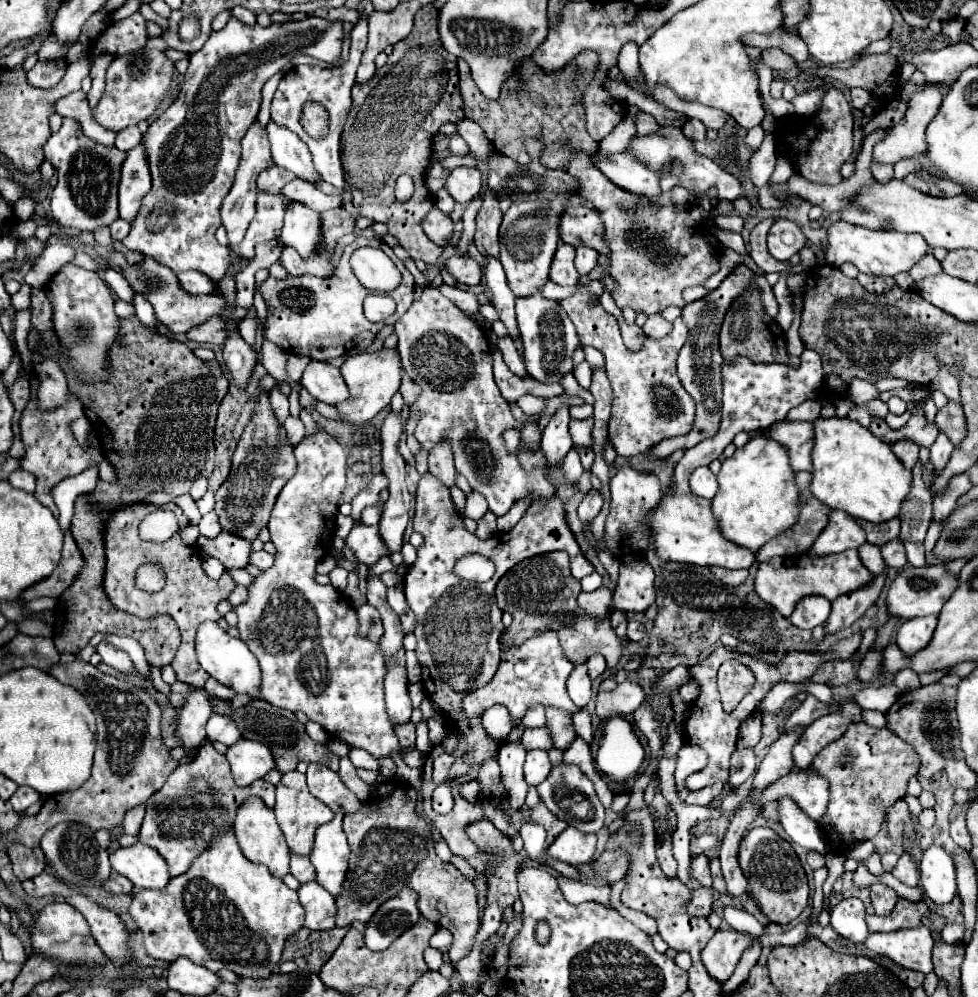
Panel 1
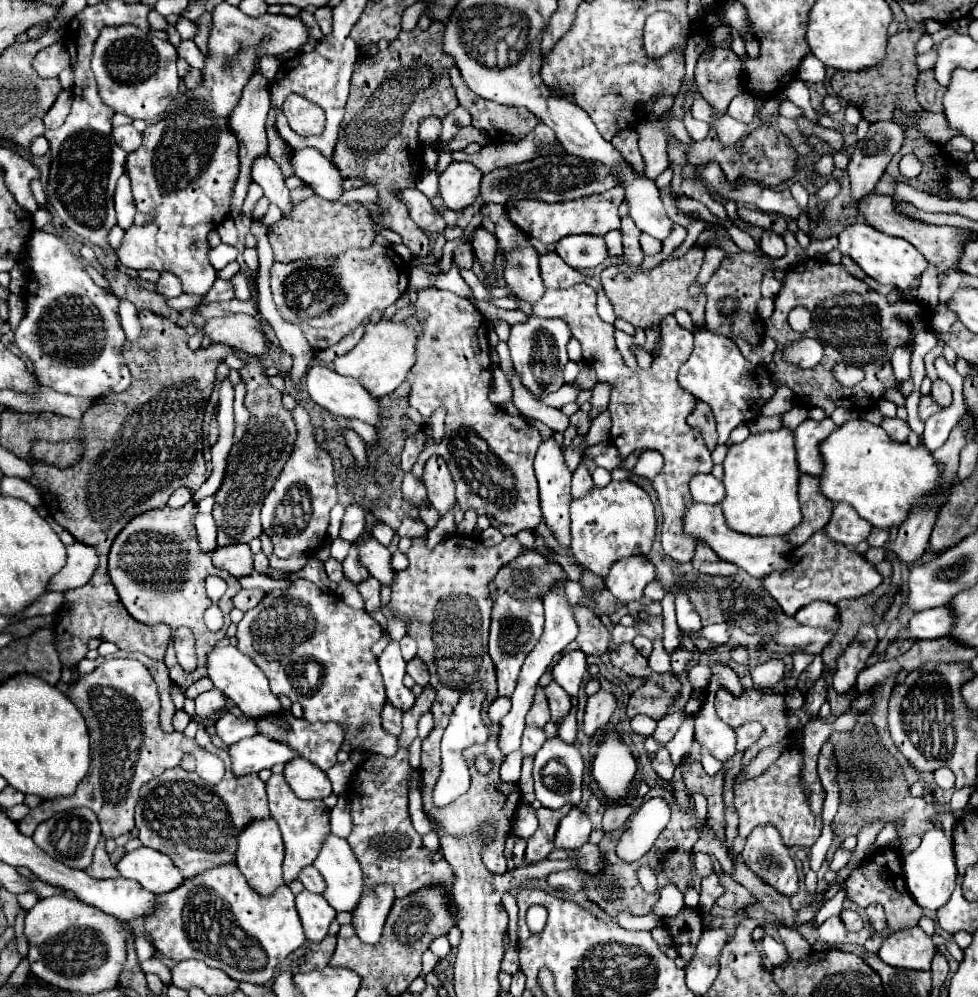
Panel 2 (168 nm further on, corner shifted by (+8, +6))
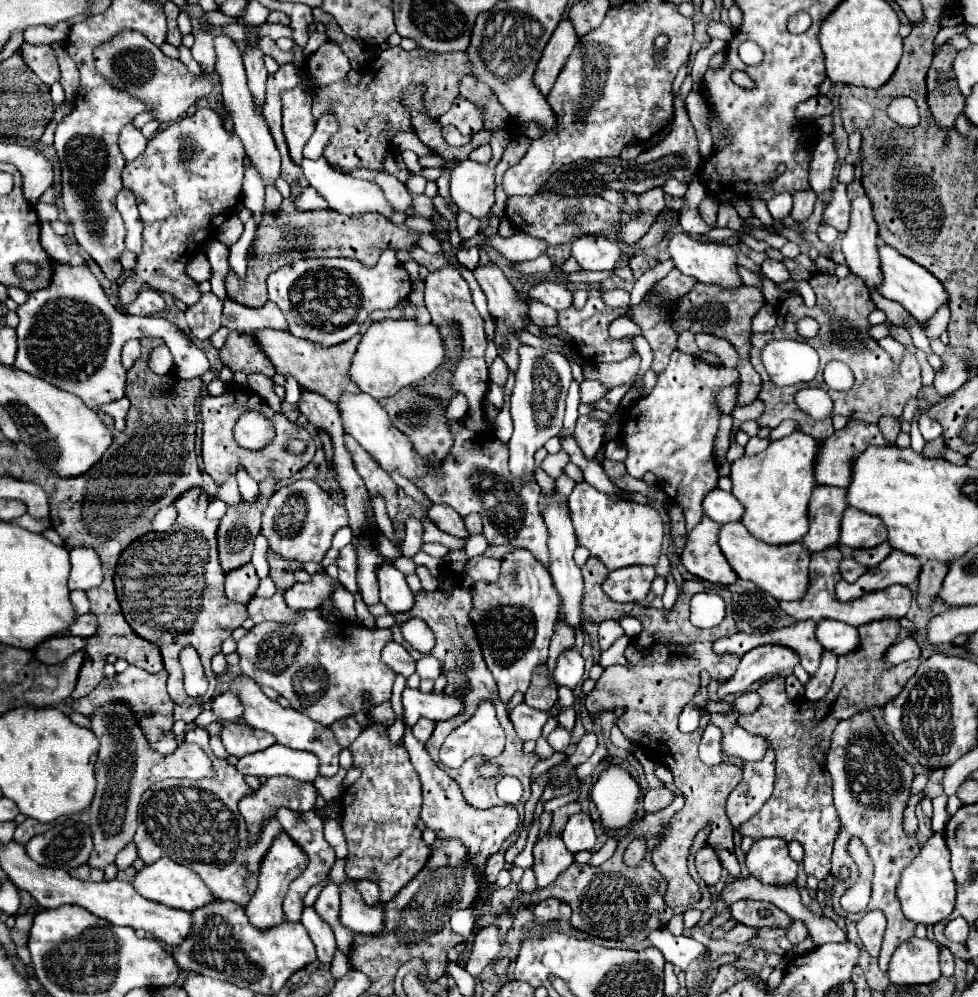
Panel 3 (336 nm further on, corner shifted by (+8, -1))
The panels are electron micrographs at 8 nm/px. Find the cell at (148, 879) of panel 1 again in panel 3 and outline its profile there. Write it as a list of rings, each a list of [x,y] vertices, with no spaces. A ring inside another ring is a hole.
[[[160,858],[156,864],[144,866],[144,870],[140,870],[136,874],[132,886],[146,900],[154,900],[154,902],[160,902],[160,904],[166,904],[166,906],[172,906],[172,908],[182,908],[182,910],[198,910],[206,904],[220,900],[218,896],[212,894],[212,890],[202,882],[202,878],[194,870],[190,870],[188,866],[176,864],[170,858]]]

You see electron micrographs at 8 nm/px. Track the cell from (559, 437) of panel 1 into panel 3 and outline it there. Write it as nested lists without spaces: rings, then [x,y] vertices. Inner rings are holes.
[[[552,494],[546,496],[548,498],[548,510],[544,512],[544,522],[546,522],[546,528],[550,530],[550,540],[548,540],[548,546],[550,546],[550,576],[554,580],[554,588],[558,590],[558,594],[562,596],[562,604],[560,604],[560,616],[564,622],[568,622],[572,628],[580,626],[582,620],[578,616],[580,612],[580,602],[582,602],[582,574],[580,574],[580,568],[576,566],[574,562],[574,550],[576,550],[576,534],[574,534],[574,526],[572,526],[572,520],[570,520],[570,514],[568,514],[568,508],[562,508]]]

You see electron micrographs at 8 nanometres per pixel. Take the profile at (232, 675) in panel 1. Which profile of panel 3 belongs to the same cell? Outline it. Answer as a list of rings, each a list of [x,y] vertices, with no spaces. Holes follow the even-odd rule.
[[[238,676],[238,678],[234,678],[230,690],[238,692],[238,696],[242,698],[246,724],[250,724],[252,728],[266,730],[266,732],[274,734],[278,744],[284,744],[284,746],[294,748],[294,750],[306,750],[306,752],[310,752],[310,746],[312,746],[312,742],[314,742],[314,746],[316,746],[314,752],[316,752],[316,756],[320,756],[320,762],[322,762],[322,776],[328,774],[328,766],[330,766],[330,768],[332,768],[332,766],[334,766],[334,768],[338,766],[336,750],[340,752],[342,748],[340,748],[338,744],[330,742],[330,740],[336,740],[336,738],[334,738],[334,732],[332,732],[328,726],[322,726],[322,724],[310,720],[306,714],[302,714],[302,712],[298,712],[298,710],[294,710],[294,708],[282,708],[278,702],[270,700],[270,698],[260,690],[260,686],[258,686],[254,680],[250,680],[248,676]],[[330,748],[336,748],[336,750],[330,750]],[[328,762],[330,762],[330,764],[328,764]]]

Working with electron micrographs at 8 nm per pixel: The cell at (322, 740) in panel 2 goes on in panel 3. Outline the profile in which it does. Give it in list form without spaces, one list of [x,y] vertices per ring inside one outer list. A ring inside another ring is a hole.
[[[346,716],[338,722],[334,722],[330,728],[336,734],[338,744],[342,744],[342,748],[348,748],[348,744],[352,744],[358,738],[358,734],[362,732],[362,726],[356,722],[354,716]]]

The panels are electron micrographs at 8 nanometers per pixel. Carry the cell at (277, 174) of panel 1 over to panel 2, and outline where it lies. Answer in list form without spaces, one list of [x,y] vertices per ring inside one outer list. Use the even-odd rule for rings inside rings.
[[[252,183],[252,185],[250,185],[250,193],[246,195],[244,215],[248,215],[248,217],[250,217],[250,213],[252,213],[252,207],[254,207],[254,203],[256,203],[260,197],[262,197],[262,187],[260,187],[260,185],[256,185],[256,183]]]

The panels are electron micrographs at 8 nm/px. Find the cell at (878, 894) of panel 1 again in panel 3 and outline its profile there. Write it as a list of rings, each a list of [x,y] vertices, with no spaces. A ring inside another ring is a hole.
[[[872,910],[872,912],[866,912],[862,916],[862,920],[856,924],[858,928],[858,936],[862,940],[862,946],[864,950],[870,954],[870,956],[878,956],[880,952],[880,944],[882,944],[882,936],[884,936],[884,930],[886,930],[886,916],[882,910]]]

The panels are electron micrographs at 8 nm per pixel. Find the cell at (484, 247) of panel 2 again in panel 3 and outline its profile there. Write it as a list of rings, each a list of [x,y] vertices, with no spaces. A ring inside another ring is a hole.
[[[488,262],[486,266],[478,266],[478,268],[474,270],[474,276],[476,276],[482,292],[484,292],[486,298],[488,298],[488,310],[490,310],[494,322],[496,322],[496,338],[494,338],[494,344],[496,344],[498,356],[506,362],[506,366],[508,366],[510,372],[516,372],[518,362],[520,362],[520,358],[518,358],[518,348],[522,346],[522,342],[516,338],[516,332],[518,332],[518,330],[524,330],[524,328],[528,326],[528,322],[530,322],[528,302],[518,296],[516,288],[506,280],[506,276],[502,274],[502,270],[500,270],[496,264],[492,264],[492,262]]]

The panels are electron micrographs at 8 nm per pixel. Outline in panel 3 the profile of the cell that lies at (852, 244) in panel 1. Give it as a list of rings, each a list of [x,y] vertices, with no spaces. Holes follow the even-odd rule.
[[[880,246],[878,252],[880,252],[880,260],[882,260],[882,274],[884,274],[880,294],[902,304],[922,326],[926,326],[930,322],[930,318],[938,312],[938,308],[950,302],[950,296],[944,290],[942,282],[934,274],[930,274],[926,268],[922,268],[920,264],[916,264],[910,258],[896,252],[892,246]]]

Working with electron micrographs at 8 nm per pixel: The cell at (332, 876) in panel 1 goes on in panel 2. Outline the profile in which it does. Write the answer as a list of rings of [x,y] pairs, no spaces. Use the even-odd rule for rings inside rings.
[[[328,835],[314,861],[326,881],[324,899],[336,911],[354,911],[362,893],[362,871],[346,839]]]

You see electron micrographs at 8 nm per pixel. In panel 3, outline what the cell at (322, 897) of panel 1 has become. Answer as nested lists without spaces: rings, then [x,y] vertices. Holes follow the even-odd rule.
[[[304,908],[302,924],[308,930],[308,934],[316,946],[318,960],[322,964],[330,964],[334,960],[334,952],[336,952],[336,940],[334,940],[334,932],[330,932],[330,926],[316,914],[314,908]]]

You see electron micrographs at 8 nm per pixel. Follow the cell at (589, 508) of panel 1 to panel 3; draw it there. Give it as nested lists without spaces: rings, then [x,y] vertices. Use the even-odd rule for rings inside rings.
[[[580,416],[578,418],[576,430],[574,430],[574,438],[576,438],[576,442],[582,448],[586,458],[594,460],[596,452],[602,448],[604,432],[606,432],[606,422],[594,420],[594,418],[588,418],[588,416]]]

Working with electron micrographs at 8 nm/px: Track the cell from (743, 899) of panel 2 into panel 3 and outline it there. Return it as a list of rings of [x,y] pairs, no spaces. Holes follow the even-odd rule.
[[[738,900],[730,906],[732,918],[740,924],[762,928],[762,926],[776,926],[782,930],[788,930],[792,924],[792,918],[786,916],[780,908],[774,908],[772,904],[752,902],[752,900]]]

